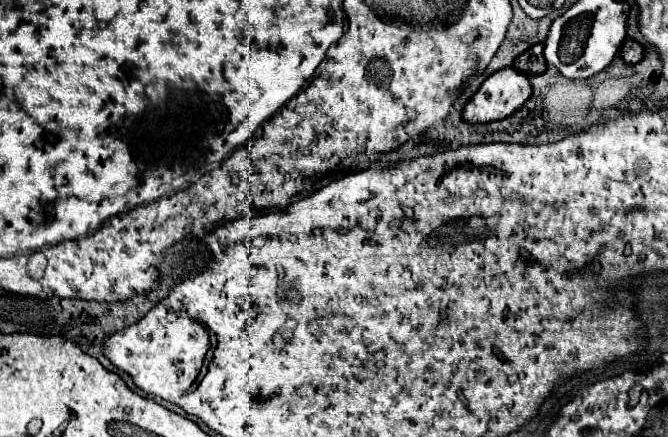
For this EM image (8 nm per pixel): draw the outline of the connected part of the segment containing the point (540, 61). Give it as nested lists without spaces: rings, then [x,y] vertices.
[[[524,54],[524,56],[520,56],[518,60],[516,60],[516,66],[518,66],[518,70],[524,66],[526,70],[520,70],[520,72],[526,72],[526,74],[542,74],[542,72],[546,72],[546,60],[544,60],[544,56],[528,56],[528,54]]]

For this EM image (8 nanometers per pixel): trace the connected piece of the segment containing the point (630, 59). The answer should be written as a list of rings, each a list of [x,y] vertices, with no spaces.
[[[626,38],[626,40],[624,40],[624,46],[622,46],[622,50],[620,50],[620,56],[622,56],[624,62],[628,62],[628,64],[638,64],[638,62],[644,58],[644,48],[642,48],[642,44],[638,44],[636,40]]]

